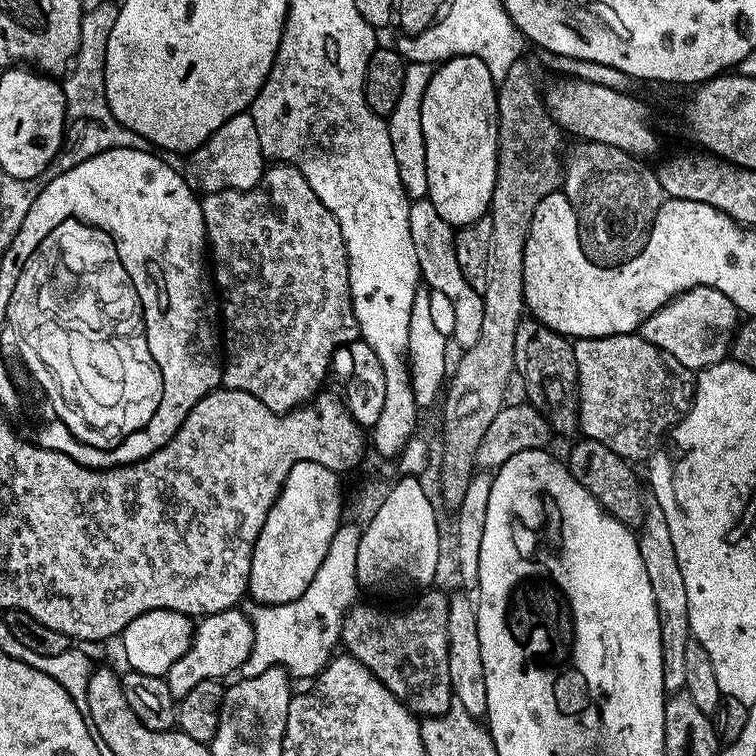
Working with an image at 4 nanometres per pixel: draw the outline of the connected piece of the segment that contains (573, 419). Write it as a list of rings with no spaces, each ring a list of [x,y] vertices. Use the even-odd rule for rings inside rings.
[[[531,318],[521,319],[518,334],[514,334],[515,371],[524,379],[527,403],[539,408],[548,417],[557,437],[575,437],[580,426],[576,359],[572,345],[573,341],[569,337]]]

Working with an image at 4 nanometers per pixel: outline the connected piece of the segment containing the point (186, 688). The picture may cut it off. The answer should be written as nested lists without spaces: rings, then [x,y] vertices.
[[[239,607],[228,608],[213,616],[205,616],[195,625],[192,633],[192,645],[174,666],[170,666],[166,677],[170,686],[170,694],[174,697],[182,697],[190,694],[193,686],[198,682],[207,680],[220,680],[235,673],[250,658],[250,650],[254,646],[254,630],[252,621],[241,611]]]

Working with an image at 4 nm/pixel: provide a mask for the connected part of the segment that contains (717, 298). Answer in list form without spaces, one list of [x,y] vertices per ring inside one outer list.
[[[691,288],[650,314],[638,332],[646,338],[646,342],[666,350],[666,354],[674,354],[682,366],[703,370],[711,364],[719,364],[729,355],[732,334],[738,327],[736,316],[738,309],[732,305],[730,298],[726,298],[726,294],[722,294],[722,290]]]

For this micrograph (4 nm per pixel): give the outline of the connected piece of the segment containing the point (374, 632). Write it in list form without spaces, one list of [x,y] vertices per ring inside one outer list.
[[[428,590],[417,604],[404,608],[401,612],[387,612],[384,608],[371,608],[368,604],[357,603],[348,609],[344,616],[344,625],[340,630],[342,648],[362,666],[366,666],[397,696],[417,717],[441,716],[454,703],[450,686],[450,654],[446,638],[446,616],[448,614],[447,591]]]

